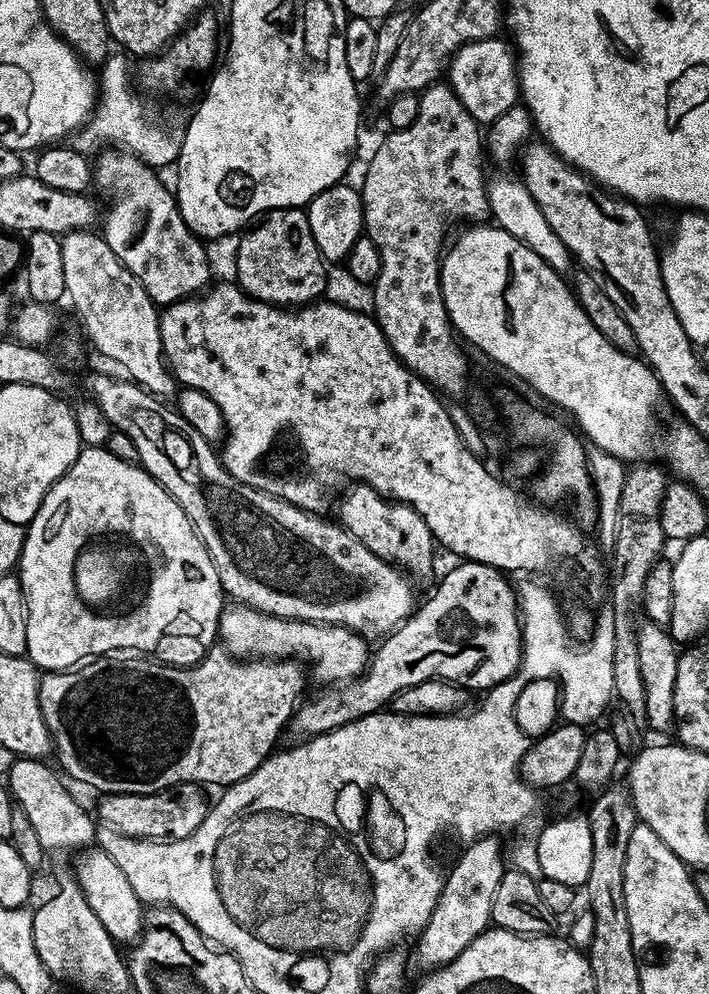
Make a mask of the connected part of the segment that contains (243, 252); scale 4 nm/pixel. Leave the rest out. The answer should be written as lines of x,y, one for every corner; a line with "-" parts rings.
276,208
240,238
234,280
253,300
277,306
307,306
323,297
320,295
328,284
326,261
318,250
318,242
314,242
314,234
310,234
310,222
304,208

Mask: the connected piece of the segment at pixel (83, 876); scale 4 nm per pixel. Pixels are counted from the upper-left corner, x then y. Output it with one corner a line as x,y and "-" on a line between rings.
88,850
76,864
74,879
84,891
86,902
94,914
98,914
98,922
106,926
106,930
113,940
121,945
128,946
140,939
142,929
146,923
146,912
142,905
142,896
134,885
128,881
126,873
120,869
120,864
112,856
107,856
104,852
92,852

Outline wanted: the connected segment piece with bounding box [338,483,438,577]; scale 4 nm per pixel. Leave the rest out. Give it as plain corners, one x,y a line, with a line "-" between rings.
357,483
349,488
352,489
340,500
339,523
355,540
362,542
362,546
382,559
407,570
413,577
426,575
432,568
432,551
437,551
438,545
432,539
430,526
426,526
411,504
389,500
367,484

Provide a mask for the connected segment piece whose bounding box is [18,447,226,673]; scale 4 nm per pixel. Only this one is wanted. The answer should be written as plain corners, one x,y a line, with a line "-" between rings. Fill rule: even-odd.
85,447
83,451
81,451
78,459
68,468
68,473
44,495
44,500
40,504
40,509
36,511
36,517
34,517
31,524
27,525
26,531
28,537
24,543
24,549
20,555
20,562
18,565
20,585
24,591
24,601
26,602
26,610
28,611
28,617
26,618
26,640
28,642
28,650
26,656
27,659
31,660
32,663
36,665
37,669
43,670
45,673
72,670
79,665
76,664
79,660
85,659
84,661
87,661
89,658
99,658
105,654
116,654
121,650
132,650
132,647
136,644
136,624
134,621
123,620
119,615
115,616
113,619
91,617
90,614
84,611
82,606
79,605
79,601
77,601
77,593
73,589
73,581
75,580
75,560
78,558
77,551
81,549
82,546
85,546
86,538
92,534
106,534
107,532
113,532
114,534
129,533
135,536
136,540
141,541
143,544
148,544
148,552
152,552
152,556
156,556
156,574
154,575
156,583
146,587
146,594
148,594
148,597
144,600
144,608
148,611
149,618
156,620
156,624
160,627
160,630
171,629
173,625
179,621
181,616
190,618
196,624
216,624
218,614
223,612
226,607
226,593
220,586
218,570
214,566
214,562
210,558
206,546
198,538
198,534
194,530
190,518
186,518
182,506
178,506
176,499
174,499
174,497
172,497
172,495
170,495
170,493
168,493
140,464
122,462
122,458
114,458
114,454
110,454
107,447
-
186,575
190,575
190,580
183,579

